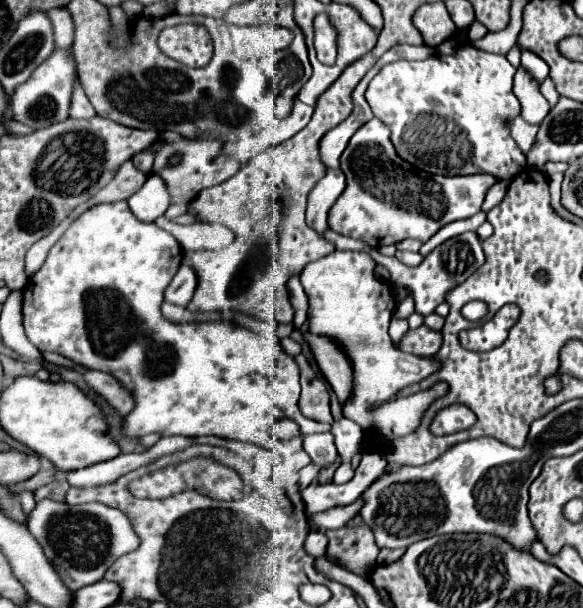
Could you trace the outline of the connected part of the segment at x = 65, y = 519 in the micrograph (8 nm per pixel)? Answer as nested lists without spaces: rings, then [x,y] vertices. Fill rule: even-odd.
[[[39,500],[27,518],[27,528],[41,544],[61,580],[73,592],[99,582],[113,560],[139,546],[139,536],[135,534],[129,518],[121,510],[101,502],[69,506],[65,502]]]

